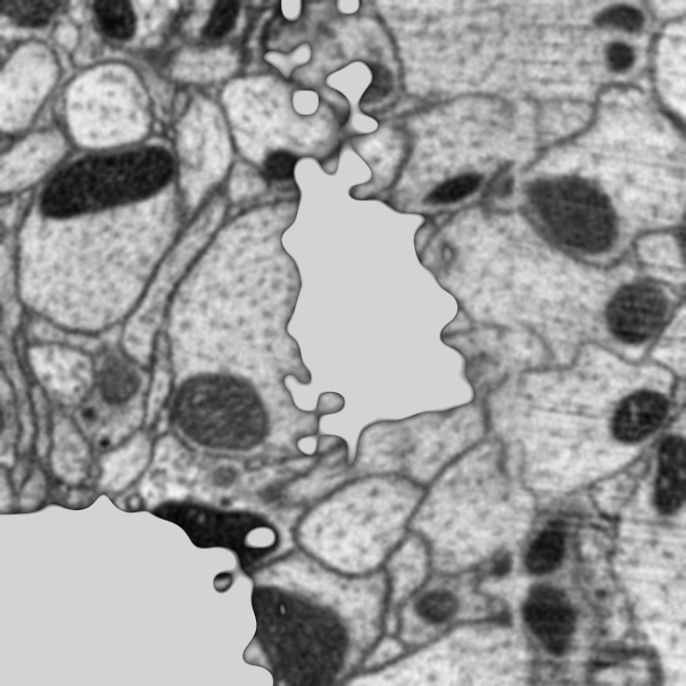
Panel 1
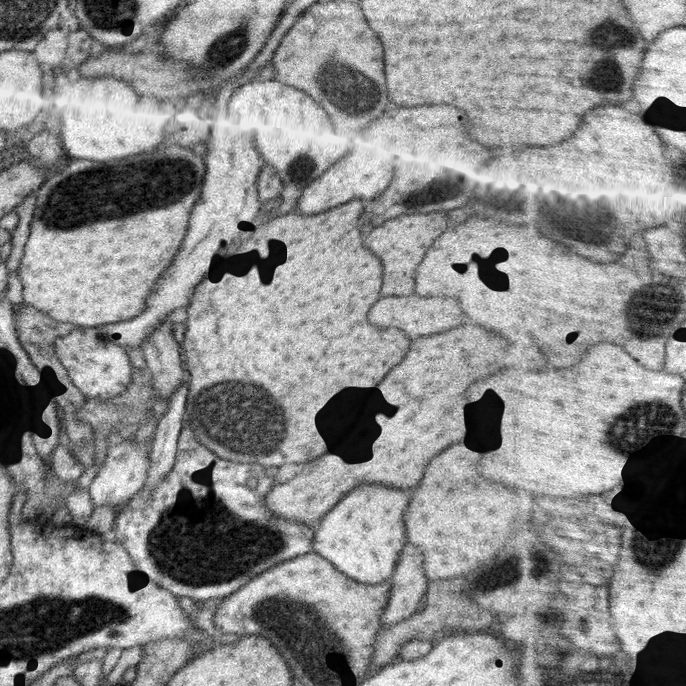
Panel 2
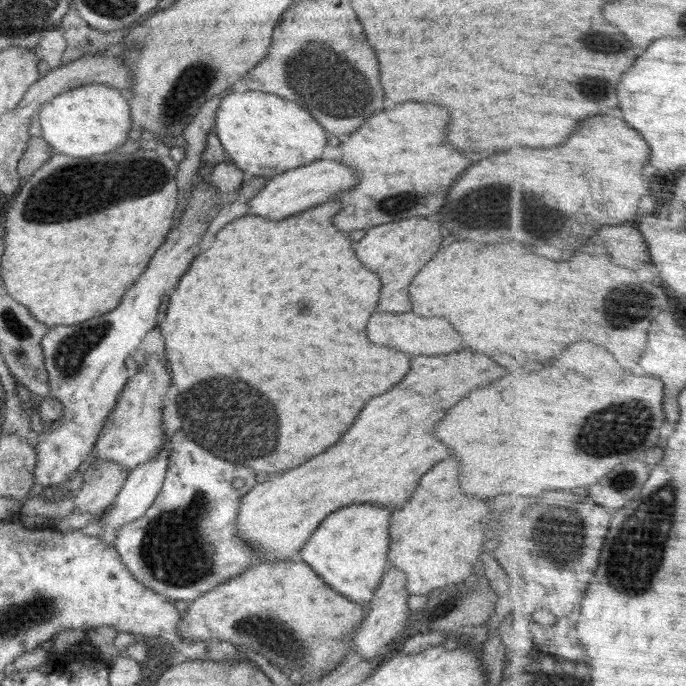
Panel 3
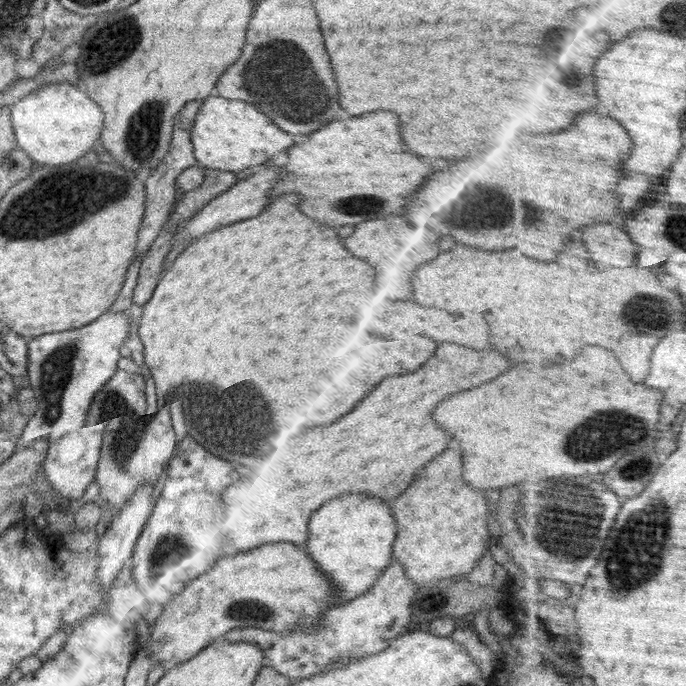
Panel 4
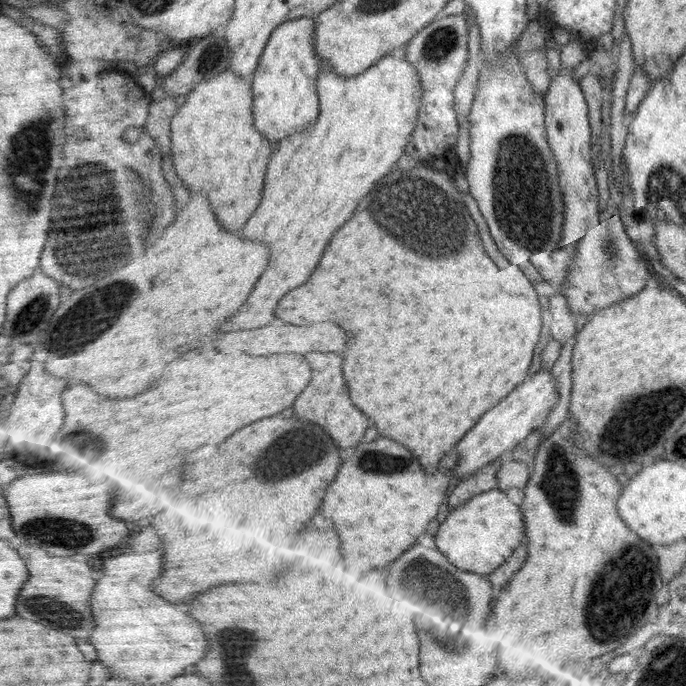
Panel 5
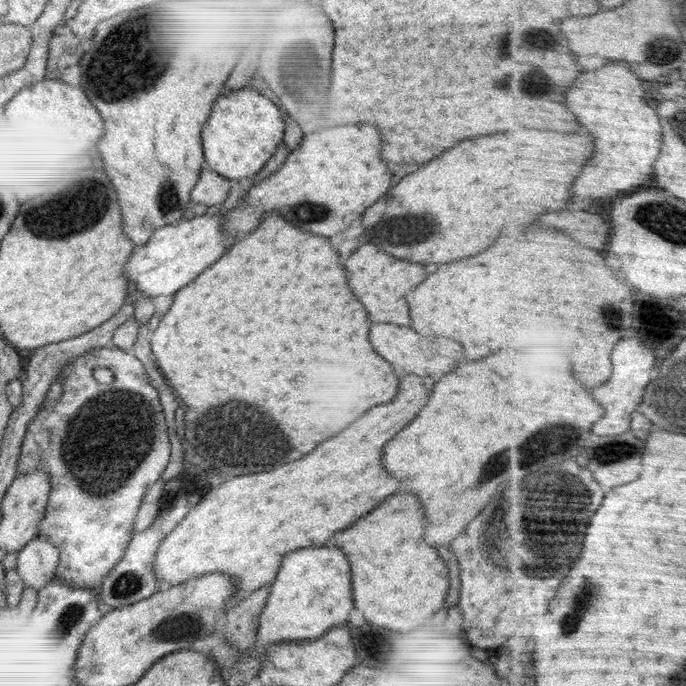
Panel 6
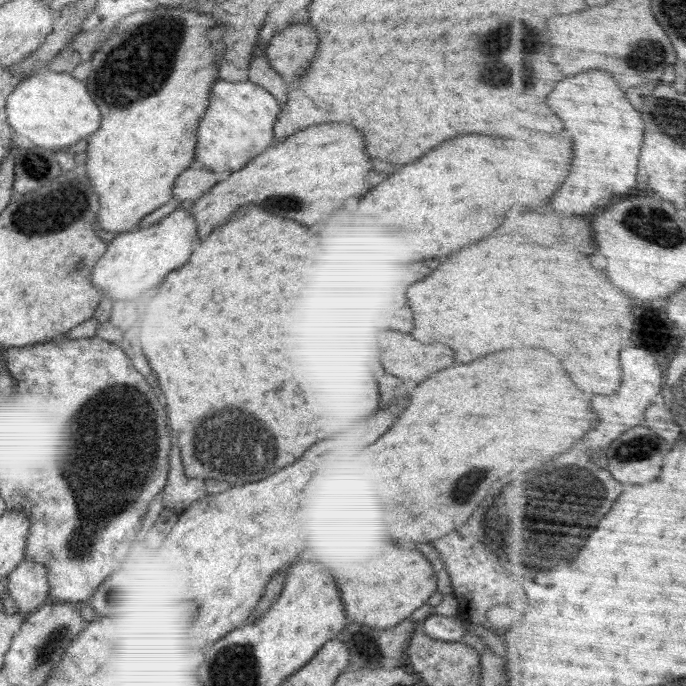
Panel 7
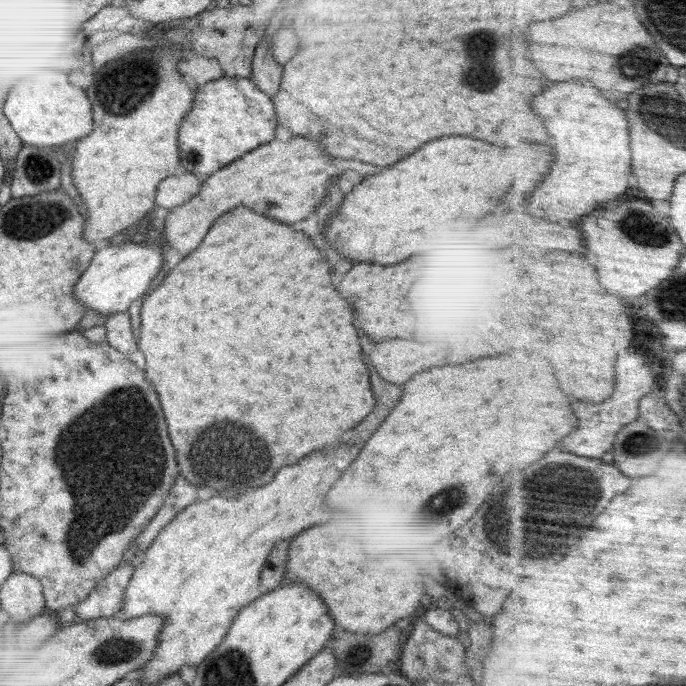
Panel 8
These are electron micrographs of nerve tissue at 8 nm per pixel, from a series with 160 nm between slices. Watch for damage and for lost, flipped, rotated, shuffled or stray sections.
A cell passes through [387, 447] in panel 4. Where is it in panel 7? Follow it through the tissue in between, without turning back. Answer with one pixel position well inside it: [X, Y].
[224, 549]

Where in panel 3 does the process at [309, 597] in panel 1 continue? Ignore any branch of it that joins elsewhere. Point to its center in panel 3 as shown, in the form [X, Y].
[283, 609]

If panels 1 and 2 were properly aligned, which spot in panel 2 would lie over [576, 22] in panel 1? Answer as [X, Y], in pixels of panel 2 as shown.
[573, 37]

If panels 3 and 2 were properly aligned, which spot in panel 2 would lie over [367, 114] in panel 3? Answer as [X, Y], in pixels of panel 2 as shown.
[364, 115]

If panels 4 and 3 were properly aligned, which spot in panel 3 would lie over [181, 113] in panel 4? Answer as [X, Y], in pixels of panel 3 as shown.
[208, 109]

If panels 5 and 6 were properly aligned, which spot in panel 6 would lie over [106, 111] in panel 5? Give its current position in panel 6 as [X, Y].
[510, 624]

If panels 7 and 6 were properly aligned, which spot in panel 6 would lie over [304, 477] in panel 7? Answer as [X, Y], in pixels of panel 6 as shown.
[312, 473]

